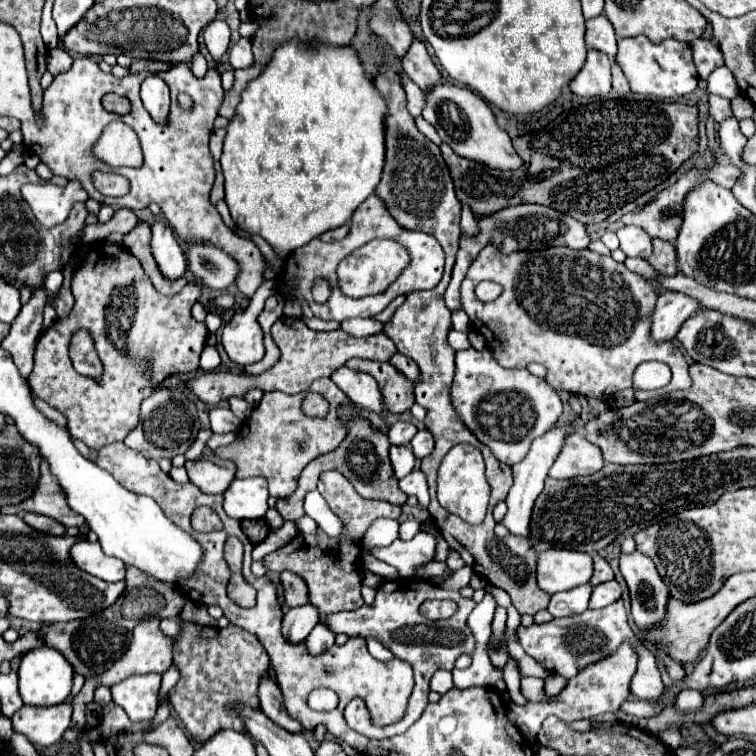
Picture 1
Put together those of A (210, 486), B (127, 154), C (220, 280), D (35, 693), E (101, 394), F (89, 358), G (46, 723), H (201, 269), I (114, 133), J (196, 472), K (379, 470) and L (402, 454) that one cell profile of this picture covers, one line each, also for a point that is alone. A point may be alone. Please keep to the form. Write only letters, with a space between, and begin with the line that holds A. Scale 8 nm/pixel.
A J
B I
C H
D
E
F
G
K
L

